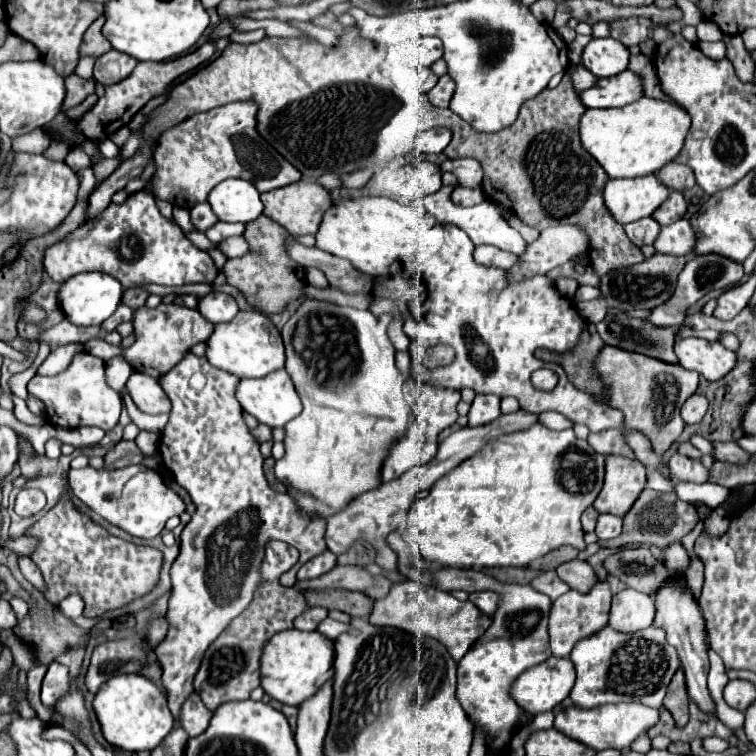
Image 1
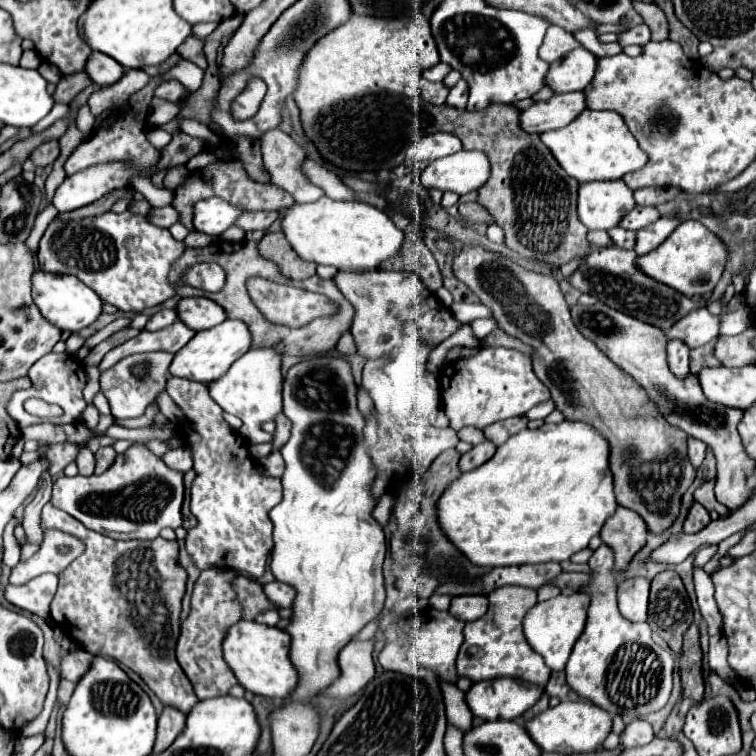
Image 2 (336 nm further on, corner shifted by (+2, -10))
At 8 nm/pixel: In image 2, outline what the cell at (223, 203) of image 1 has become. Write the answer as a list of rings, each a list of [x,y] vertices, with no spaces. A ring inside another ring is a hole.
[[[212,196],[212,198],[196,202],[194,228],[208,236],[220,236],[224,230],[234,226],[242,214],[244,214],[242,208],[222,200],[218,196]]]

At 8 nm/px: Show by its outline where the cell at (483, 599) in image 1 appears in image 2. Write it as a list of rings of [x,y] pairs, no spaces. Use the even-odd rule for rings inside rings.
[[[462,594],[454,596],[450,604],[450,614],[462,622],[472,622],[482,618],[488,610],[488,598],[484,594]]]

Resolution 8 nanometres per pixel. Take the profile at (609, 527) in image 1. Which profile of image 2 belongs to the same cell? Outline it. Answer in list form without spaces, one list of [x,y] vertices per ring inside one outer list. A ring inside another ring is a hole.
[[[602,544],[594,550],[588,564],[594,574],[590,584],[582,590],[592,594],[592,602],[588,608],[586,628],[564,670],[566,682],[580,698],[588,698],[592,704],[610,714],[630,716],[626,720],[658,712],[666,706],[672,692],[674,656],[652,640],[652,632],[646,622],[634,624],[620,616],[616,606],[616,578],[610,576],[614,566],[614,552],[610,546]]]

